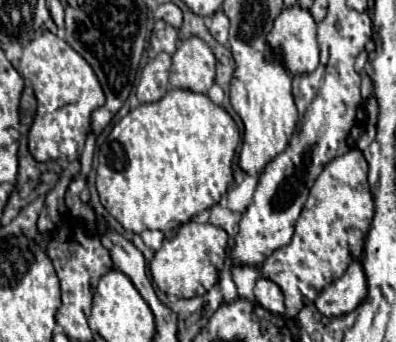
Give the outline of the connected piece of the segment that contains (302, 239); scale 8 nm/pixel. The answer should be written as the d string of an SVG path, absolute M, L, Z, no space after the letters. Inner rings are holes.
M349 151L337 157L335 161L325 165L317 181L313 183L309 191L309 199L295 225L295 237L291 239L289 245L285 245L283 249L277 249L271 257L267 257L267 261L261 265L259 275L263 279L277 283L283 291L301 291L301 295L313 303L323 287L327 287L331 281L337 281L345 273L345 269L353 263L355 253L363 251L363 241L365 241L367 229L371 227L373 211L375 207L373 207L373 199L367 185L367 161L363 153Z

